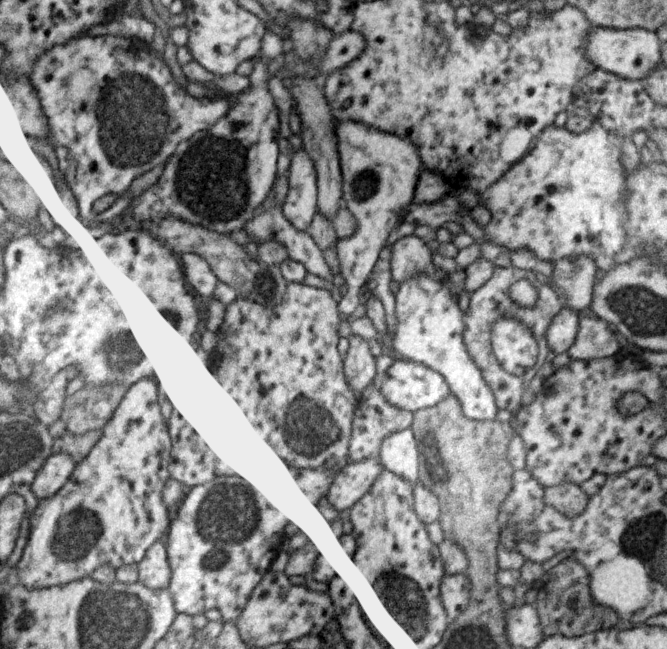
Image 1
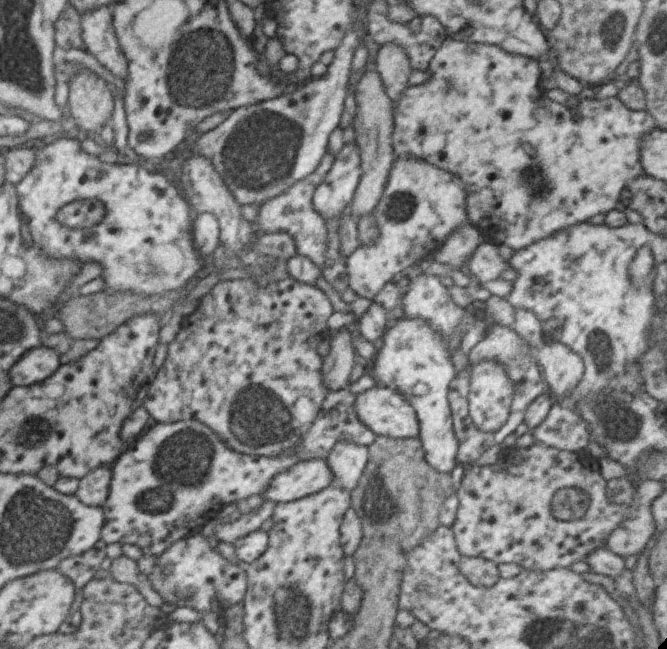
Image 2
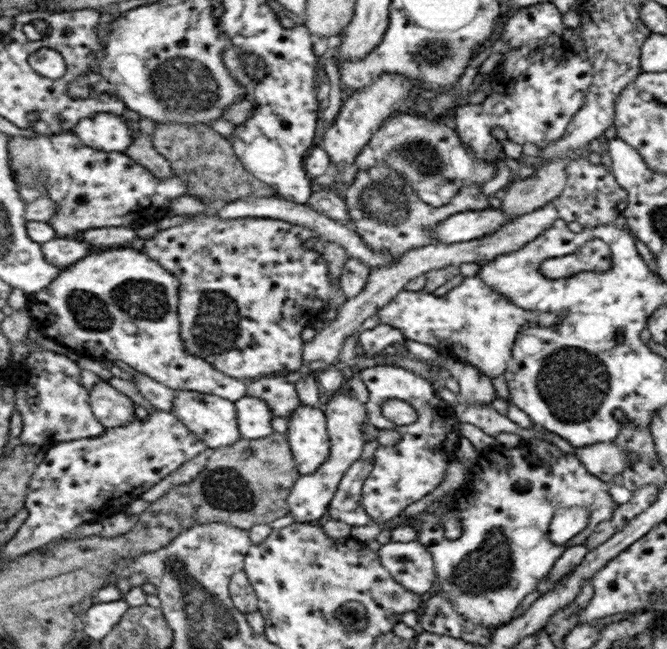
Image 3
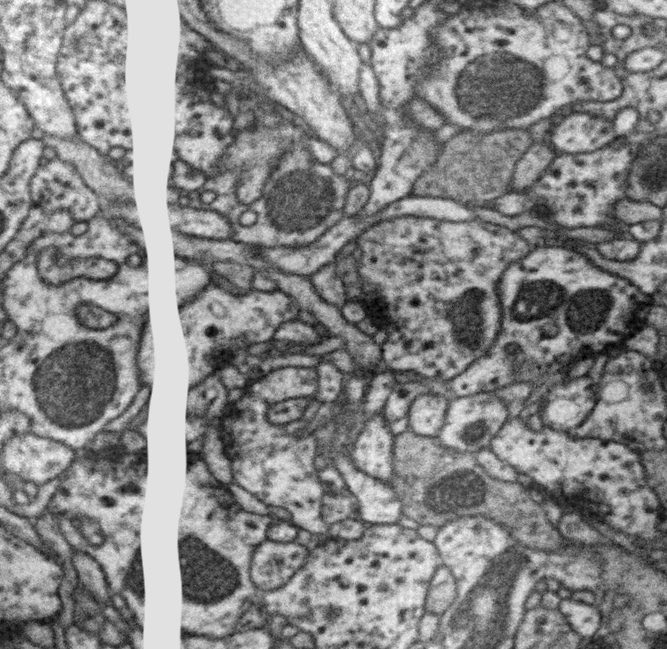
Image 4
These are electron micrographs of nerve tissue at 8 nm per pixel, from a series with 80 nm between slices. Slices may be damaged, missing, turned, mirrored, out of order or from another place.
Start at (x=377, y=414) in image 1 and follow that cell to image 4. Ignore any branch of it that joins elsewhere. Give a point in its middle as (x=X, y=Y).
(x=396, y=411)

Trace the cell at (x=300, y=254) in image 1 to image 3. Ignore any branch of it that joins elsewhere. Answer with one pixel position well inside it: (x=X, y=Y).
(x=387, y=217)

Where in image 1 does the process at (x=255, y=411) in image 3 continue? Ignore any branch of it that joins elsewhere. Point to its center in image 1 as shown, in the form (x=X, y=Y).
(x=398, y=454)

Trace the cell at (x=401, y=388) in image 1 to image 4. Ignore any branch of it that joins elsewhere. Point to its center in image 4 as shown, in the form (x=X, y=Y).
(x=373, y=454)

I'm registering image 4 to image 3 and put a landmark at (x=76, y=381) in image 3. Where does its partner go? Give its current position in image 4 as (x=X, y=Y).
(x=604, y=381)

